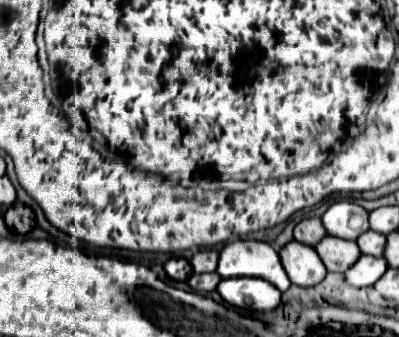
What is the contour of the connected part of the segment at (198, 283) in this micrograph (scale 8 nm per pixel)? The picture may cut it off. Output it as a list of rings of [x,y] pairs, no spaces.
[[[212,272],[212,274],[194,274],[194,276],[190,276],[188,284],[190,284],[190,288],[192,288],[194,292],[204,294],[204,292],[216,290],[216,286],[218,286],[220,280],[222,280],[222,278],[220,278],[216,272]]]

